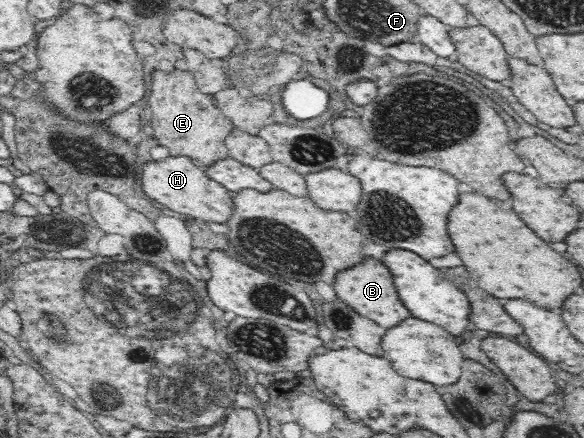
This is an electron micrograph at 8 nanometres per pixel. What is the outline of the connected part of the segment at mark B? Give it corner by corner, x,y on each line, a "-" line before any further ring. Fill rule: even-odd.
366,258
362,264
340,272
340,276
336,276
334,288
336,288
336,294
344,302
348,302
348,305
356,308
356,312
362,314
362,316
368,316
370,320
378,322
384,328
392,328
392,326
400,324
400,320
410,316
408,308
402,304
402,300
398,296
392,272
382,260

